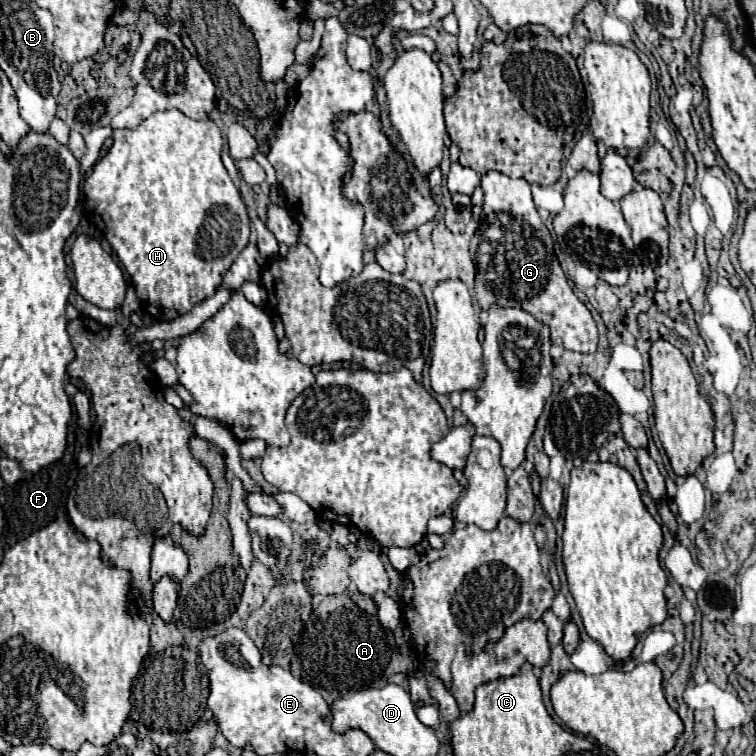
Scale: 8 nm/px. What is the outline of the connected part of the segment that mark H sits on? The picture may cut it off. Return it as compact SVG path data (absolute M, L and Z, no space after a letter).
M163 111L163 113L153 113L151 117L147 117L137 129L113 131L113 145L111 145L109 153L103 159L99 159L95 163L95 167L91 169L91 173L87 175L87 179L83 183L83 193L85 193L85 205L87 205L87 209L85 209L87 219L103 231L105 239L117 253L125 271L131 275L135 293L137 293L141 305L145 307L147 313L151 313L159 321L177 319L179 315L185 315L195 303L201 303L203 299L211 297L217 291L217 287L221 285L223 275L229 271L229 267L235 261L235 257L239 255L239 251L249 241L249 215L245 211L245 203L239 195L239 189L233 185L227 169L221 163L221 131L211 119L195 121L195 119L185 117L181 111Z

